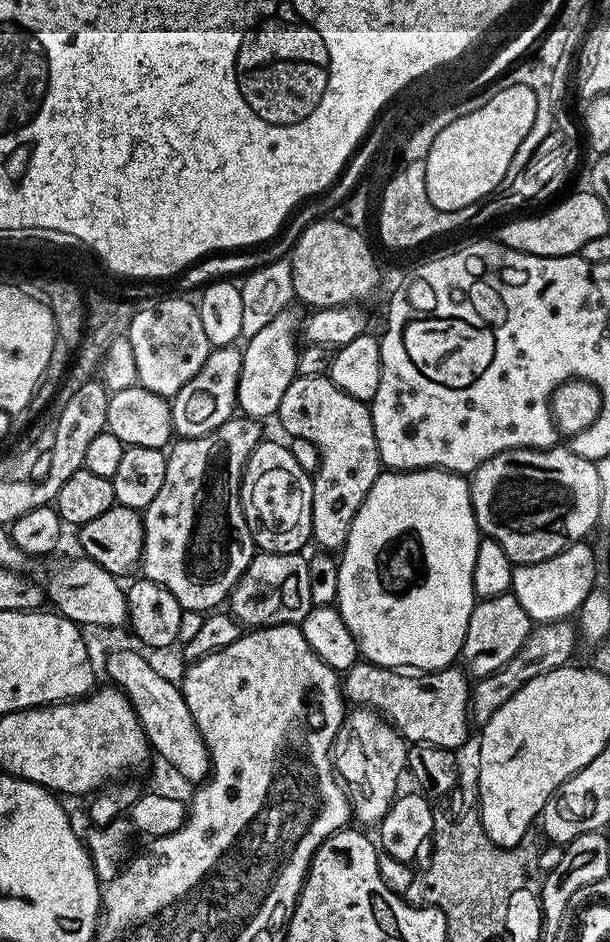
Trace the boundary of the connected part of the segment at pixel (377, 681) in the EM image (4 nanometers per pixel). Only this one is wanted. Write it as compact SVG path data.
M358 662L342 676L344 695L353 705L371 708L393 724L409 745L460 750L470 729L470 677L463 667L449 666L437 672L413 674Z

